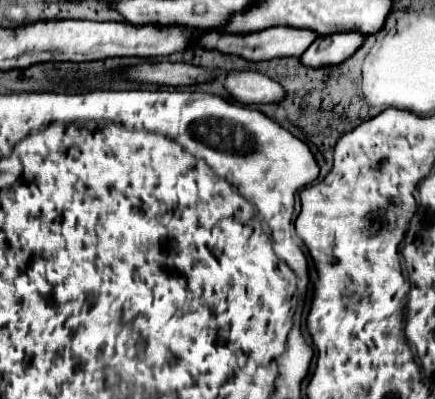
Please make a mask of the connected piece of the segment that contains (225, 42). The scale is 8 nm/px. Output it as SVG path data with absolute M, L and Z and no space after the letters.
M269 27L265 31L257 31L257 33L247 33L247 35L237 35L237 37L227 37L215 31L205 33L199 39L199 45L205 49L217 49L221 53L233 53L233 55L241 55L249 61L265 61L265 59L273 59L273 57L301 57L303 51L313 43L313 39L317 39L319 35L307 29L295 29L295 27Z

